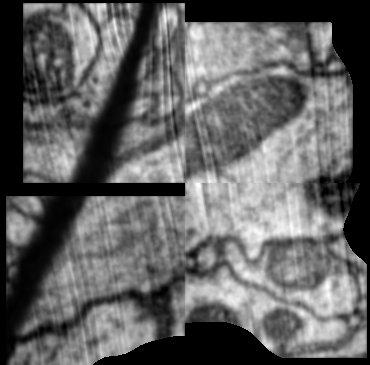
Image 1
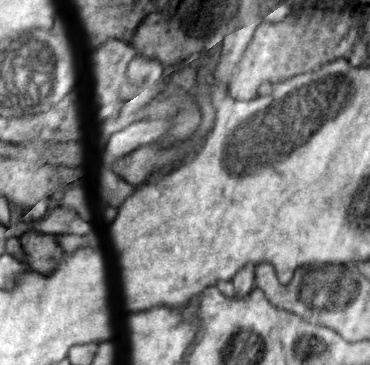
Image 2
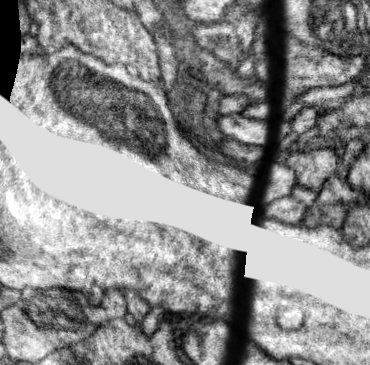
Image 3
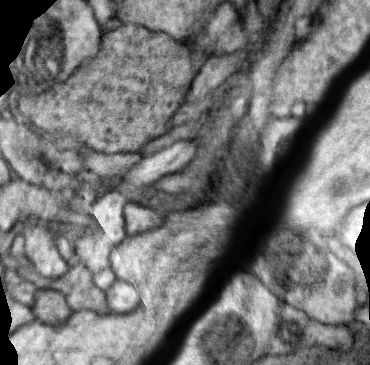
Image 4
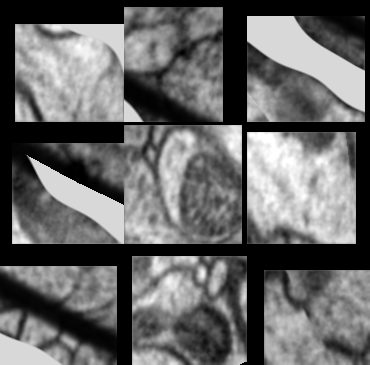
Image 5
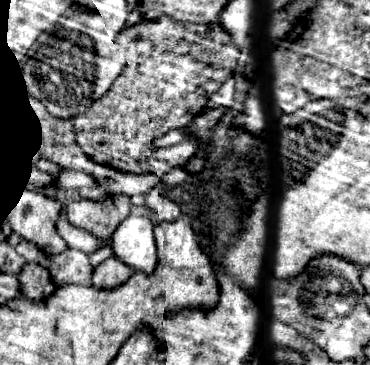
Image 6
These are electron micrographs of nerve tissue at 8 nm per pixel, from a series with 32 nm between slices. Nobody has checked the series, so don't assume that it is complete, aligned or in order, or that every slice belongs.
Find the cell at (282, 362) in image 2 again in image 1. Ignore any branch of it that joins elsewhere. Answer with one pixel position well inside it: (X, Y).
(210, 316)

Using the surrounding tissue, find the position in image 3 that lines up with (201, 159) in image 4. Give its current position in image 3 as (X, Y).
(217, 132)

